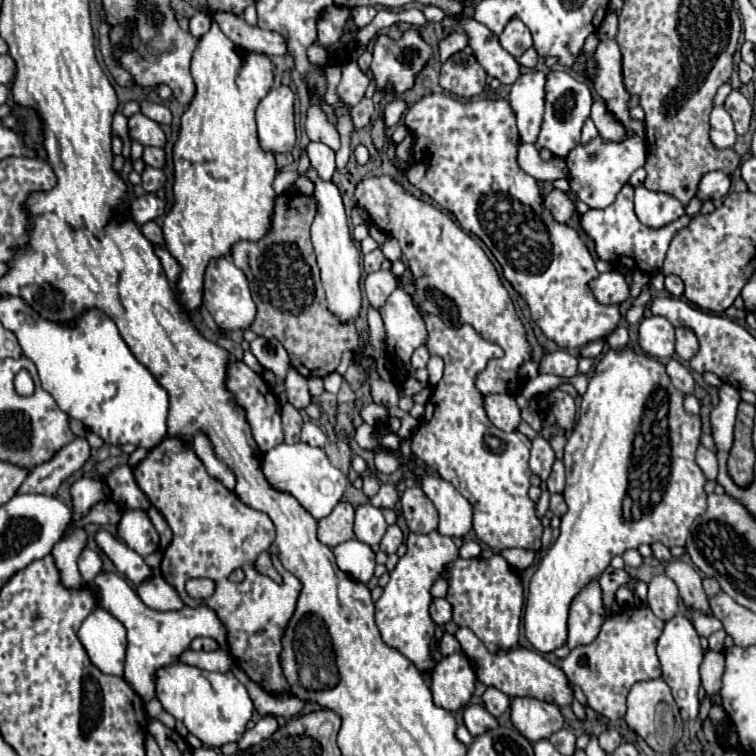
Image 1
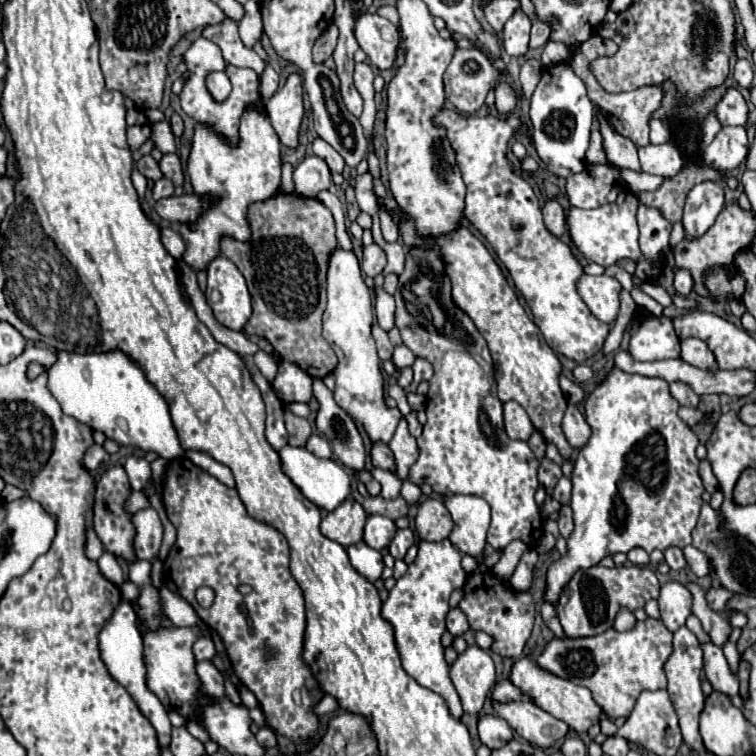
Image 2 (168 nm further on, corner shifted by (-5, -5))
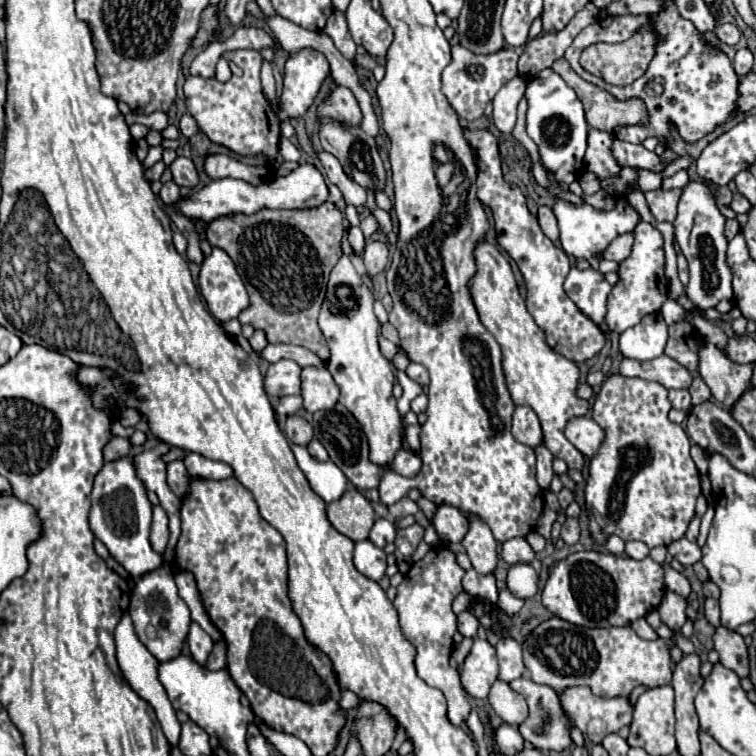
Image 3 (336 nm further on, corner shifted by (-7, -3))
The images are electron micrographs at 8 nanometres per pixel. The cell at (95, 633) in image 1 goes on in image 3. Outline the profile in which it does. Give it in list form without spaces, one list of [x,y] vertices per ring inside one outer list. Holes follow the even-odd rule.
[[[125,612],[121,622],[117,624],[115,628],[115,644],[117,644],[117,662],[119,662],[119,668],[125,676],[125,680],[135,688],[135,692],[143,698],[143,700],[149,700],[149,704],[153,704],[155,712],[157,712],[157,718],[161,722],[161,728],[169,740],[171,746],[177,746],[179,742],[179,732],[181,732],[181,724],[175,716],[175,708],[171,706],[169,698],[167,698],[167,692],[163,688],[163,684],[159,682],[157,678],[157,666],[159,662],[155,660],[155,656],[141,644],[141,640],[137,638],[135,630],[133,630],[133,622],[131,622],[131,616]]]

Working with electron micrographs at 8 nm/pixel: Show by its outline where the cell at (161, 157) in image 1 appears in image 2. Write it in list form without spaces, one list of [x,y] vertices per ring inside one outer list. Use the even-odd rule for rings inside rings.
[[[165,154],[159,160],[159,168],[167,178],[171,178],[173,184],[177,184],[177,186],[183,184],[183,170],[181,170],[181,162],[179,162],[177,154]]]

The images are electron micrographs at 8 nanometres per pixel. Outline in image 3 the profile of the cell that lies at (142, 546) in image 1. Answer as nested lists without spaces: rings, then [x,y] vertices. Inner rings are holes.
[[[161,506],[153,508],[153,524],[151,524],[151,546],[157,554],[165,552],[169,540],[169,528],[167,528],[167,514]]]

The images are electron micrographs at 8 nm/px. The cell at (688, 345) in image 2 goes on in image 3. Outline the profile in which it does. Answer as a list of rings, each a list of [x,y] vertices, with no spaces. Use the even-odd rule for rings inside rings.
[[[705,342],[699,352],[701,378],[709,386],[713,398],[725,408],[731,408],[739,400],[739,396],[749,388],[753,366],[753,362],[737,364],[729,360],[709,342]]]

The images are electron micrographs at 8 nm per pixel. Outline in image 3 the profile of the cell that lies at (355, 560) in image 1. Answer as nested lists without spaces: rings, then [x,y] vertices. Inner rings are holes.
[[[369,540],[355,544],[353,562],[355,562],[355,568],[371,580],[381,580],[385,576],[385,568],[387,568],[385,552],[375,544],[371,544]]]

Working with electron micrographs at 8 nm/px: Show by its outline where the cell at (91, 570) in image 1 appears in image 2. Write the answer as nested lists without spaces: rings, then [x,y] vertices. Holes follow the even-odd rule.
[[[105,552],[105,554],[97,560],[97,564],[99,564],[101,574],[103,574],[109,582],[113,582],[115,586],[121,586],[121,584],[123,584],[121,566],[117,564],[117,558],[115,558],[111,552]]]

